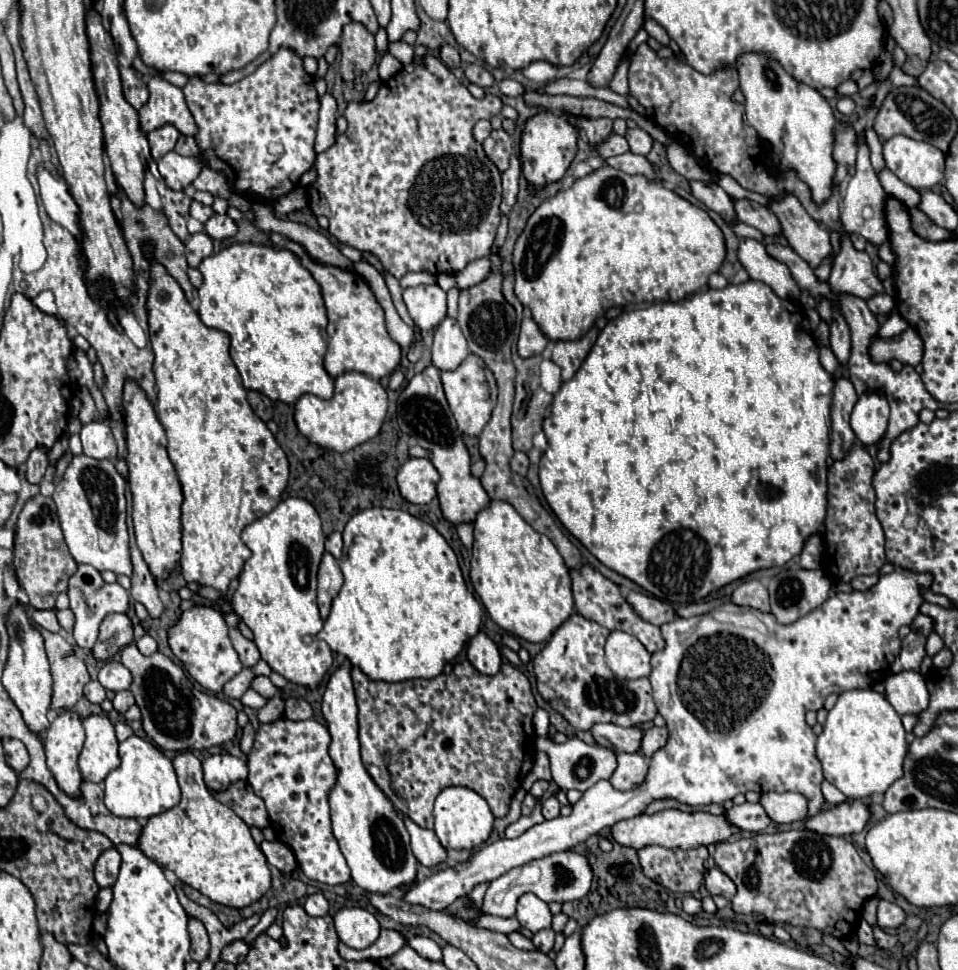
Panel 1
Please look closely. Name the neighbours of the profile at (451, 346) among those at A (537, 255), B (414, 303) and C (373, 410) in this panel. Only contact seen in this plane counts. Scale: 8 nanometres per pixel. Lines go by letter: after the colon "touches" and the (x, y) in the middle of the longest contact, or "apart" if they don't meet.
A: apart
B: touches (438, 323)
C: apart

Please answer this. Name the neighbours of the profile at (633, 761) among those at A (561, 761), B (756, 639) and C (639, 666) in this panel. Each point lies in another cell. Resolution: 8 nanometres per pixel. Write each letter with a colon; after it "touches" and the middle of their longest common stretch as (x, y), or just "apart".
A: touches (615, 766)
B: touches (634, 787)
C: apart

